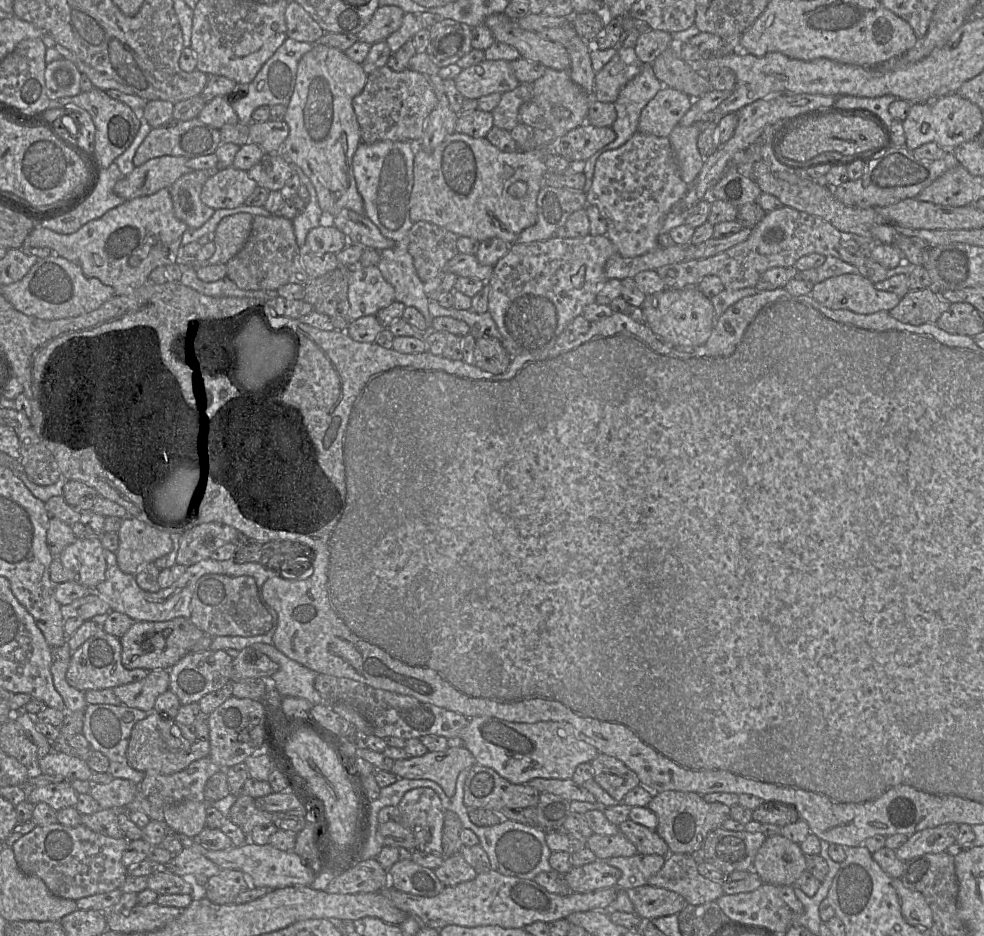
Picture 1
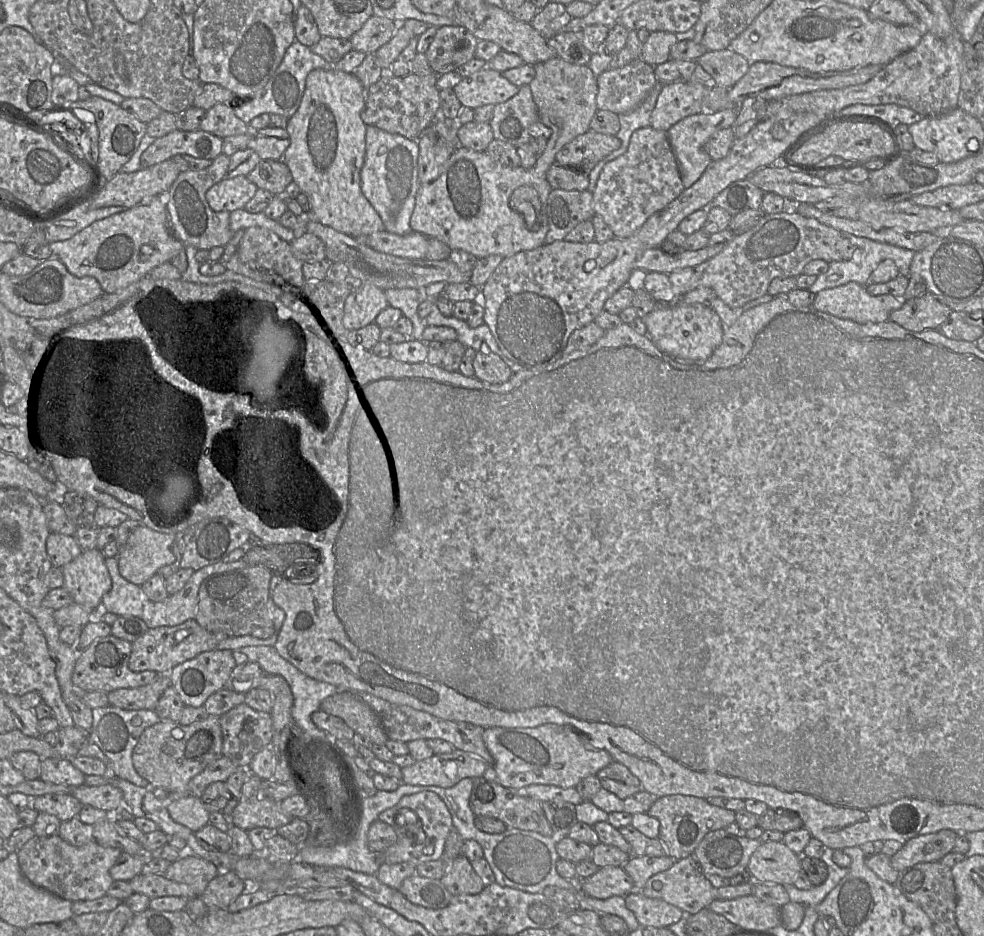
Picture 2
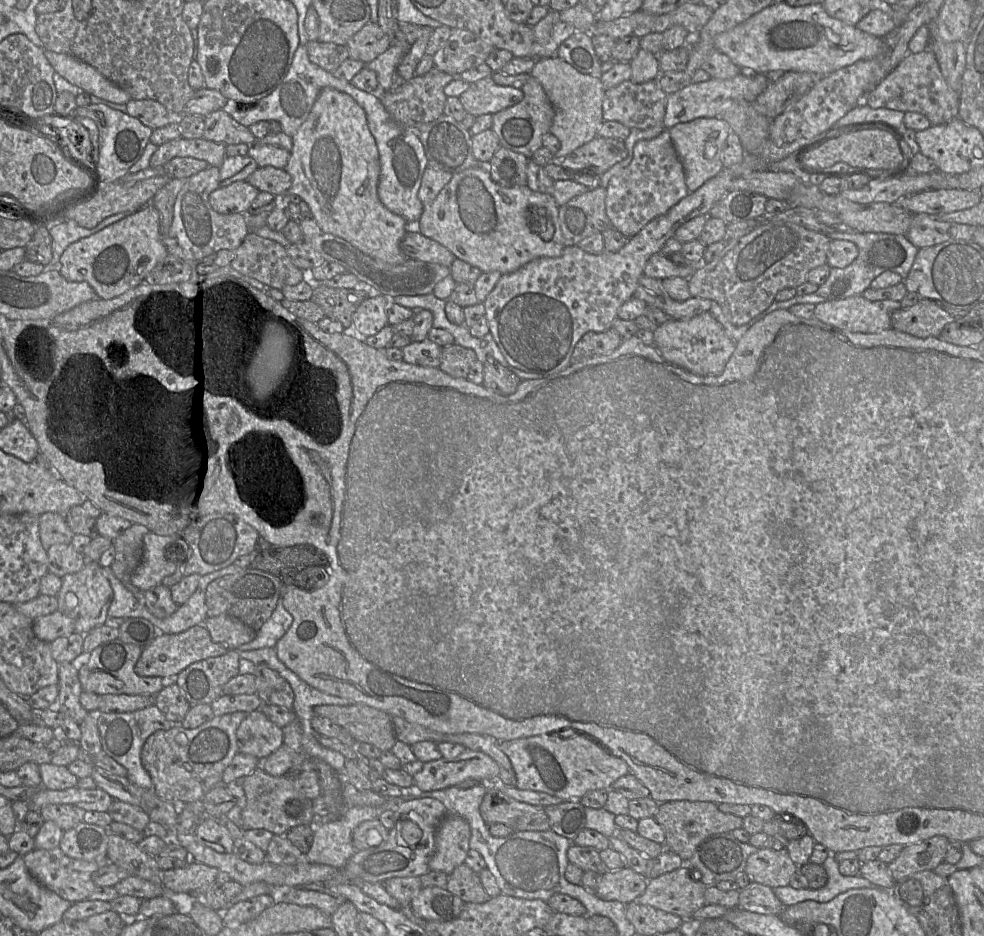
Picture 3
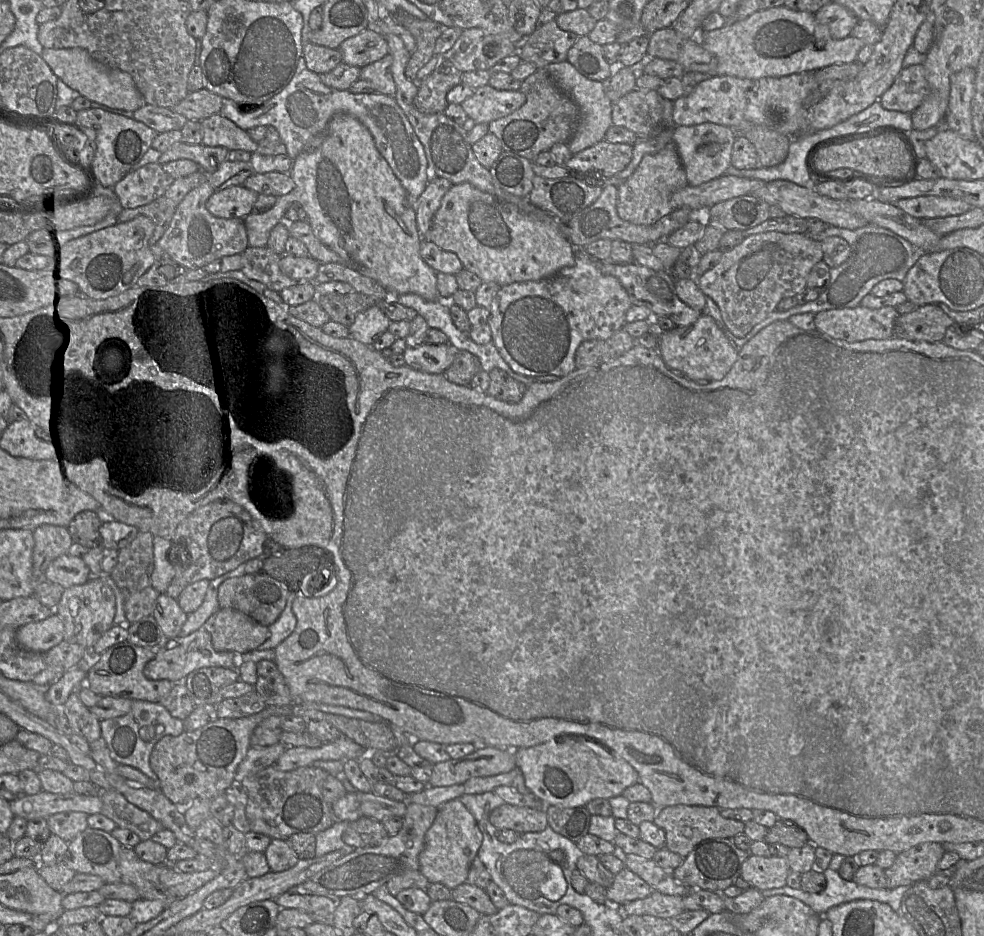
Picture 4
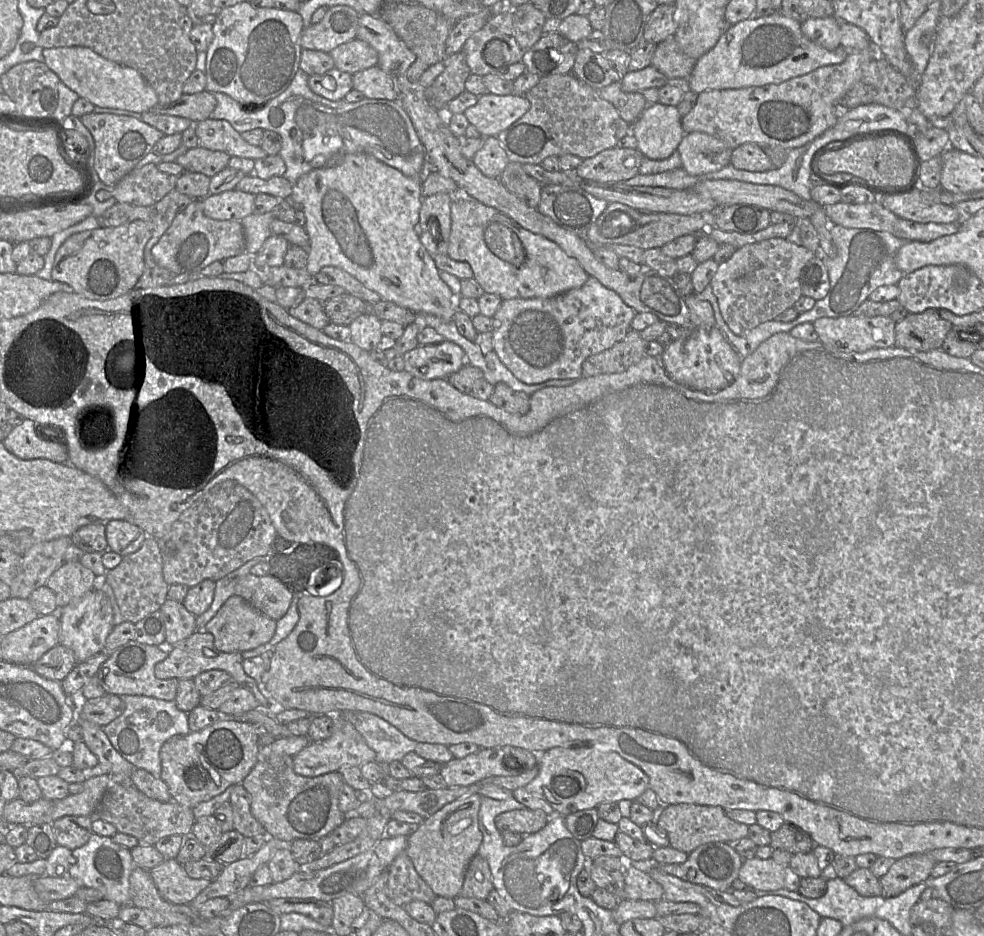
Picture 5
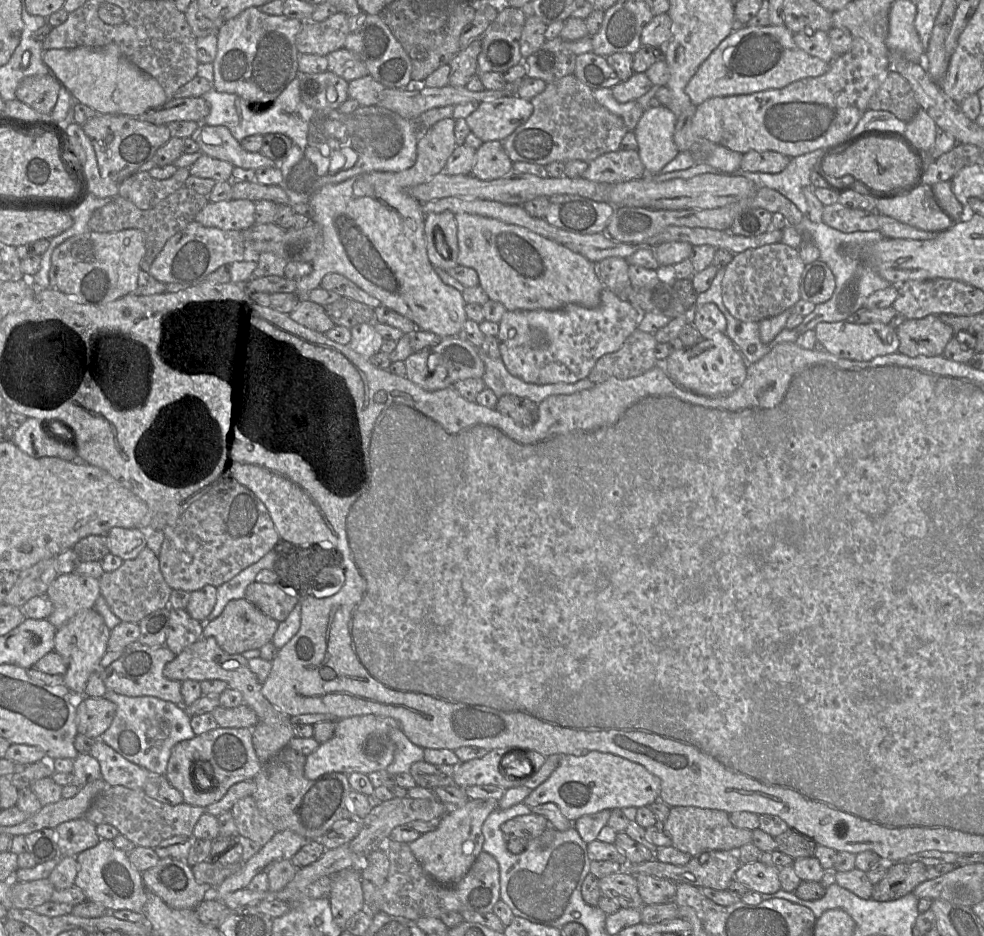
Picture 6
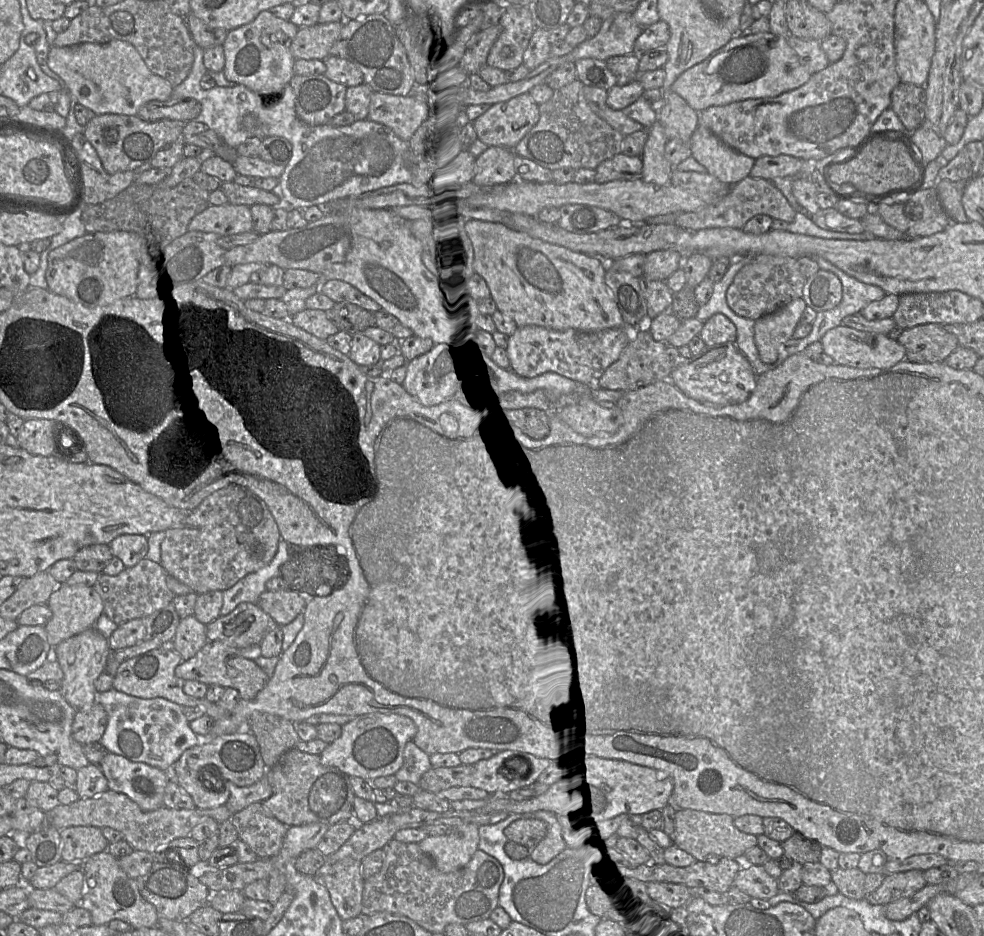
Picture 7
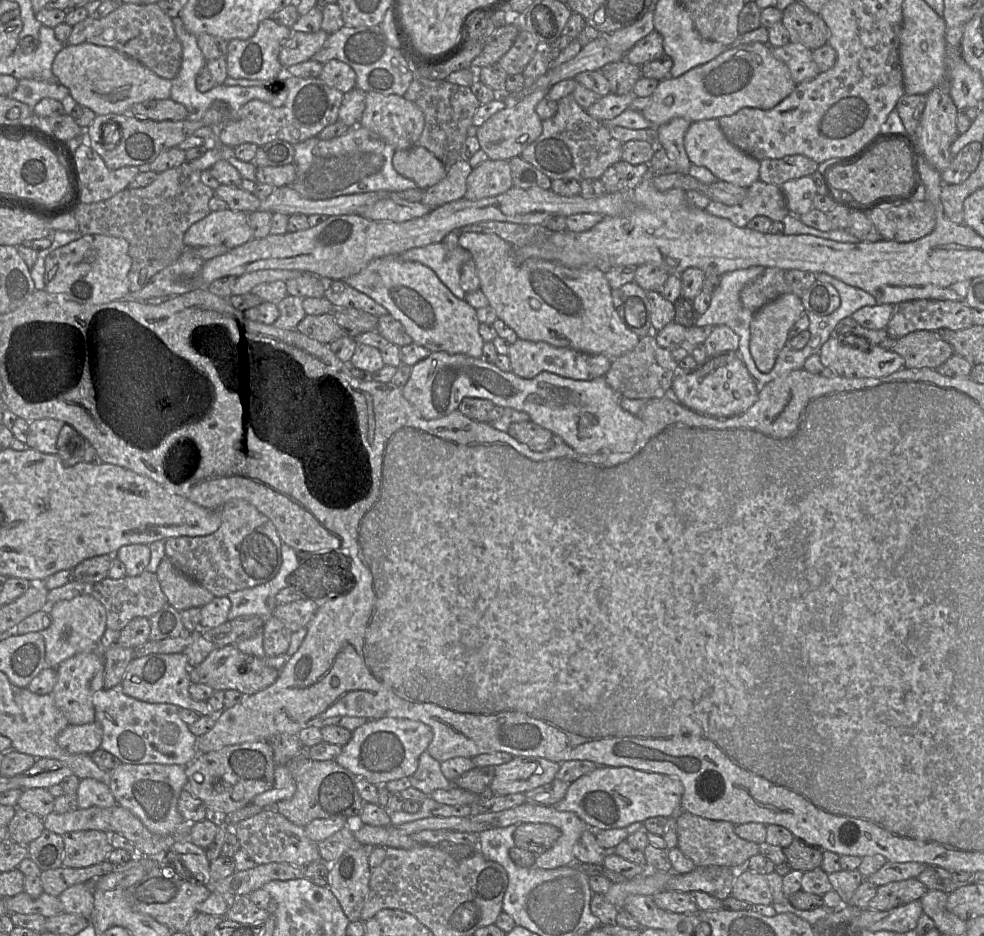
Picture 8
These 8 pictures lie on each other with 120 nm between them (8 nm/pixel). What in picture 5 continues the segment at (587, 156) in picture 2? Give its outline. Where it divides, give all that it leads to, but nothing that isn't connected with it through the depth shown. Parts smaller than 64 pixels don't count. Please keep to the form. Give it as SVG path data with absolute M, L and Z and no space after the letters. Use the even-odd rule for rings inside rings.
M609 148L583 159L575 169L576 176L597 182L625 182L639 174L644 155L636 148Z

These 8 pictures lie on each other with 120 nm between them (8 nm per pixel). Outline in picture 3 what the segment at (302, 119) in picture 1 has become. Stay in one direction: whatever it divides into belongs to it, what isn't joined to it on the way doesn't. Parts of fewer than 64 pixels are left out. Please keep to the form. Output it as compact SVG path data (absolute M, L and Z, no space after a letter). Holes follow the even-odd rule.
M326 87L320 91L307 119L293 135L292 143L290 158L285 167L292 177L292 185L287 193L297 195L308 204L319 227L375 259L393 265L406 261L408 257L401 250L401 241L411 226L403 217L388 210L379 199L379 152L364 109L350 95Z

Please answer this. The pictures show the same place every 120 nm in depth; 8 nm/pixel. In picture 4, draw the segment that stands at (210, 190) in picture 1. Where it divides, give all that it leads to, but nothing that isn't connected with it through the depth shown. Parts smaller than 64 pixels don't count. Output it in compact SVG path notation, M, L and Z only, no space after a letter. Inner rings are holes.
M230 186L215 191L208 199L206 207L215 217L223 219L240 218L254 211L259 194L245 186Z

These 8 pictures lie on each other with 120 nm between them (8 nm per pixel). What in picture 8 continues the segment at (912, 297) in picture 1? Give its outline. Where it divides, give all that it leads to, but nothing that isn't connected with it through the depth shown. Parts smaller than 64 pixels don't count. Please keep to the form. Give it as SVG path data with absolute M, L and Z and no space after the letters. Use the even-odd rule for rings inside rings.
M919 330L896 340L892 351L904 359L905 368L937 368L954 354L952 346L935 331Z

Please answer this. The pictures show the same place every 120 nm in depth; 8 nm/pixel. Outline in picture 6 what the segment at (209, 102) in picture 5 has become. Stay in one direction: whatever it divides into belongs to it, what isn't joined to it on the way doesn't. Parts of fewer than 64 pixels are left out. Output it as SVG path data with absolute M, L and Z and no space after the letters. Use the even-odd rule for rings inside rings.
M202 97L169 99L165 104L147 109L137 119L155 125L167 125L174 121L195 121L203 124L210 113L209 103Z

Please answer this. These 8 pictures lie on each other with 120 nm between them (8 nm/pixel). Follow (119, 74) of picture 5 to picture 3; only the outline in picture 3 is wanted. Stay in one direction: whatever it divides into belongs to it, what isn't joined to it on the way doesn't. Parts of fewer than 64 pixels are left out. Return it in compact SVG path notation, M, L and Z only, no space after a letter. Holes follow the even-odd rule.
M44 50L44 54L55 72L71 84L82 88L89 95L125 105L132 99L125 90L108 80L86 62L73 56L50 50Z

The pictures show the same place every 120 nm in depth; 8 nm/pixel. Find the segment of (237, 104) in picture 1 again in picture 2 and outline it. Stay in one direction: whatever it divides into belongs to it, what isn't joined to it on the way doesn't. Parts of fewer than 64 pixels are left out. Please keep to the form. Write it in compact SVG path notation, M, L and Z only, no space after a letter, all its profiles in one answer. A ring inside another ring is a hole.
M296 39L286 50L275 75L266 86L250 98L247 103L237 106L234 112L246 124L263 113L280 114L289 119L299 108L308 74L314 69L336 70L334 65L313 53L310 47L303 45Z

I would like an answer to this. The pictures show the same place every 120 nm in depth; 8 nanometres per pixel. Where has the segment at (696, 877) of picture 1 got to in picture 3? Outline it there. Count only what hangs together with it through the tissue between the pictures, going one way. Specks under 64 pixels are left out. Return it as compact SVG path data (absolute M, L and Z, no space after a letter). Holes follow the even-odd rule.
M687 864L668 873L664 873L656 878L649 879L645 892L634 899L637 904L652 906L681 917L683 920L691 919L692 915L705 905L706 886L691 877L691 869Z

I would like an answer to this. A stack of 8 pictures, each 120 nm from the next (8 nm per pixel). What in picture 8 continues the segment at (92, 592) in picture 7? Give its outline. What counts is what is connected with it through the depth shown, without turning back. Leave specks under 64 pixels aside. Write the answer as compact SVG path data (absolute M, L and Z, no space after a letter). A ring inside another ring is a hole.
M91 594L62 600L48 607L51 624L42 631L45 640L45 665L56 669L64 660L82 652L97 651L106 626L106 610Z

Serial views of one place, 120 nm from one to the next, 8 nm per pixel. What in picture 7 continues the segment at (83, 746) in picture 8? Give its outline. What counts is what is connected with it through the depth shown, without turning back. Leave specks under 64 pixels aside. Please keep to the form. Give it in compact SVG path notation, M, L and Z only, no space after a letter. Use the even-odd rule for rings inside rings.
M95 702L89 708L76 710L71 734L81 745L100 742L108 723L108 716L101 704Z

